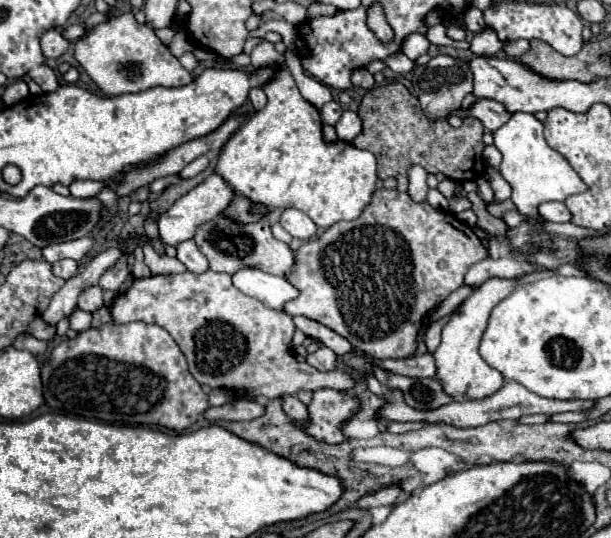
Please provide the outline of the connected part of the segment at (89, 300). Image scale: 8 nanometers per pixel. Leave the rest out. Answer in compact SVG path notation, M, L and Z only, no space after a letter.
M91 286L85 290L85 294L81 294L79 298L79 308L85 312L95 312L103 306L103 292L99 286Z

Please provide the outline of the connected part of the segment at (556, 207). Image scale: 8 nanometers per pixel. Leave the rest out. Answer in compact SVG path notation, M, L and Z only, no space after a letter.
M545 202L539 206L539 214L549 222L569 222L571 214L563 202Z

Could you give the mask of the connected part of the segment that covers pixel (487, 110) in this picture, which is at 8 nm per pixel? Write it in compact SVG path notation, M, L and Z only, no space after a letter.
M475 100L469 110L455 110L453 114L455 116L461 116L461 118L475 116L475 118L479 118L483 122L483 126L489 132L499 130L511 118L511 112L507 112L505 106L501 106L495 100Z

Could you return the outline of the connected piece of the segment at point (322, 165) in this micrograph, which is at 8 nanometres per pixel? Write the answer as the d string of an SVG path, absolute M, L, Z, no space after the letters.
M261 42L261 44L251 52L251 66L253 66L253 68L267 68L267 66L275 68L273 78L261 86L263 92L267 94L267 106L265 106L263 110L255 112L255 116L253 116L249 122L245 122L245 124L223 144L221 154L219 154L219 160L217 160L217 164L215 164L215 174L219 174L219 176L227 182L227 186L233 188L237 194L247 196L247 198L253 200L253 202L261 202L261 204L265 204L265 206L269 206L269 208L291 208L291 206L295 206L297 210L305 212L319 228L329 228L329 226L333 226L335 222L359 218L359 214L361 214L363 208L369 204L369 200L371 200L371 196L373 196L373 192L375 192L375 184L377 184L377 172L375 172L375 170L377 170L377 162L375 162L375 156L373 156L371 152L359 150L359 148L355 148L353 144L347 144L347 142L331 142L331 144L327 144L327 142L323 140L323 134L321 134L321 118L319 118L317 108L315 108L313 104L309 104L309 102L299 94L297 84L295 84L291 72L287 70L287 66L285 66L285 56L279 54L279 52L273 48L271 42Z

